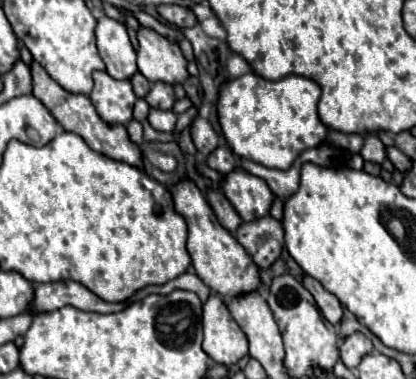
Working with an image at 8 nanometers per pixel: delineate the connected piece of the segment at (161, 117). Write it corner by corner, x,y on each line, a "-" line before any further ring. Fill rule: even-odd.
150,108
147,120
156,130
170,132
175,129
177,115
172,111

